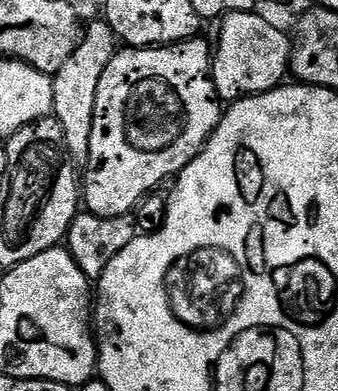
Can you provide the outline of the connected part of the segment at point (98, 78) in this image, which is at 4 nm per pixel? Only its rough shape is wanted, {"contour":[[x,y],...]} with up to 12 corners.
{"contour":[[107,20],[83,29],[52,76],[54,118],[88,162],[98,82],[118,41]]}

